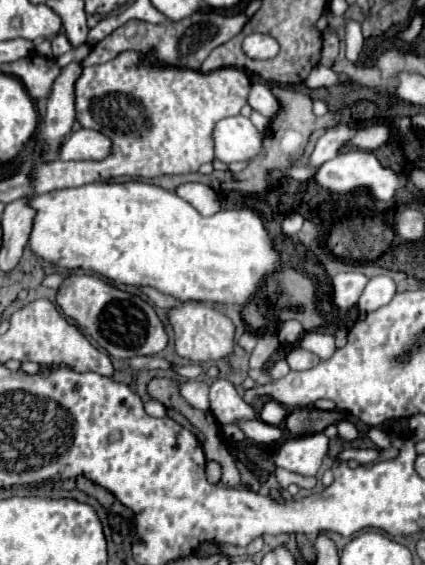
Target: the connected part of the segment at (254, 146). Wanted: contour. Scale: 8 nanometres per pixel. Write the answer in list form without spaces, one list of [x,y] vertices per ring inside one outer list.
[[[241,114],[223,118],[213,128],[215,158],[227,164],[255,158],[261,150],[261,142],[263,142],[263,134],[253,126],[249,118]]]

